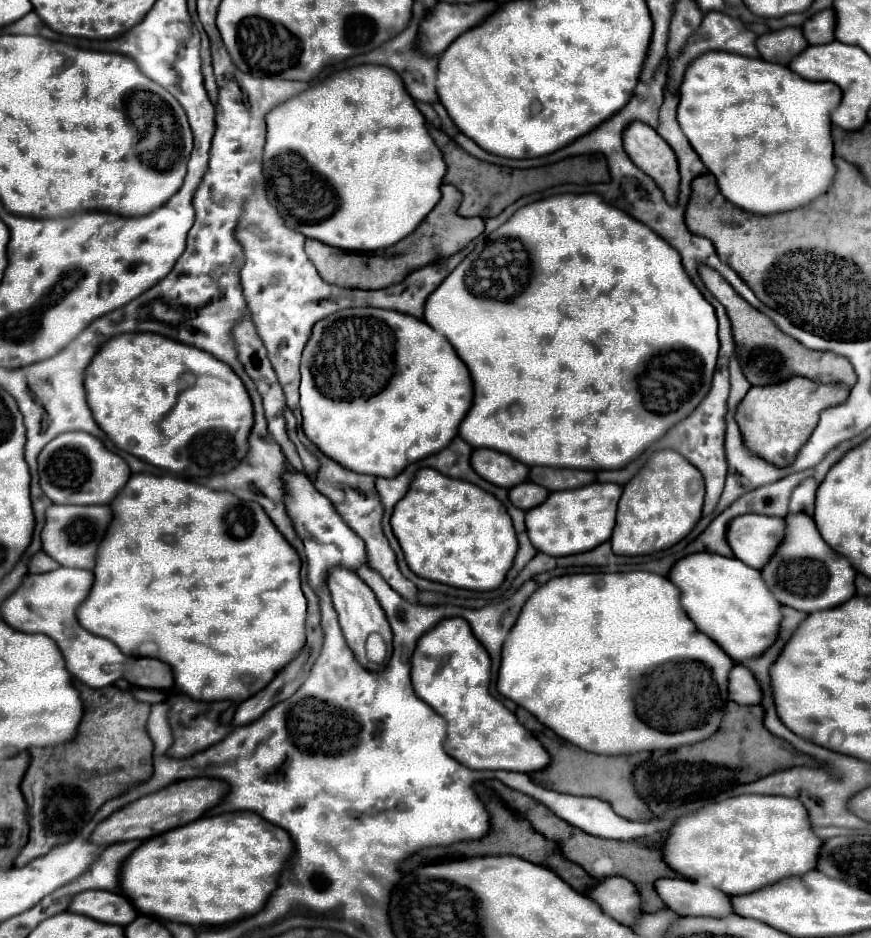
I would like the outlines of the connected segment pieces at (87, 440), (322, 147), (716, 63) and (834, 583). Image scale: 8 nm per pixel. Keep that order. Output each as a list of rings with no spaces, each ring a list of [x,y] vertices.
[[[73,431],[55,437],[39,453],[39,477],[43,493],[59,505],[109,505],[131,477],[123,457],[111,453],[97,437]]]
[[[359,65],[359,67],[349,67],[343,69],[335,75],[329,75],[327,79],[311,85],[307,91],[295,95],[293,99],[281,103],[279,107],[271,109],[267,113],[267,143],[265,143],[265,153],[263,153],[263,175],[267,179],[267,197],[281,211],[285,217],[287,225],[305,237],[319,239],[331,247],[339,247],[345,251],[375,251],[383,247],[391,247],[397,241],[405,239],[411,235],[419,223],[433,211],[433,207],[441,199],[441,183],[447,173],[447,165],[441,157],[441,151],[437,149],[435,141],[431,139],[427,127],[425,127],[425,117],[417,109],[413,97],[407,93],[403,79],[389,67],[383,65]]]
[[[707,53],[703,57],[697,57],[685,71],[685,79],[681,83],[681,101],[679,101],[679,109],[677,109],[677,119],[681,123],[683,133],[691,141],[691,147],[697,151],[699,159],[707,167],[707,171],[715,175],[719,191],[727,201],[731,201],[735,207],[739,207],[739,209],[743,209],[747,213],[775,215],[775,213],[787,213],[791,209],[799,209],[803,205],[809,205],[819,195],[825,195],[829,191],[829,187],[833,185],[833,177],[837,173],[837,167],[833,163],[835,153],[833,153],[831,117],[829,115],[831,115],[831,109],[835,109],[835,105],[839,105],[841,99],[843,99],[843,93],[835,83],[829,83],[829,81],[821,81],[821,83],[819,81],[817,83],[805,81],[785,65],[769,63],[769,61],[763,61],[763,59],[735,57],[731,53]]]
[[[805,513],[787,515],[787,533],[777,549],[777,553],[771,557],[771,561],[761,569],[763,579],[775,599],[781,605],[815,613],[831,607],[839,607],[845,601],[849,601],[855,595],[855,569],[845,557],[839,557],[821,537],[821,533],[815,529],[815,521],[807,517]]]

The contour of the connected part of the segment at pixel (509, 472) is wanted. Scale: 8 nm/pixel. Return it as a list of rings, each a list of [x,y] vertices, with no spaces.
[[[475,449],[471,455],[471,465],[485,481],[505,489],[529,479],[527,465],[493,449]]]

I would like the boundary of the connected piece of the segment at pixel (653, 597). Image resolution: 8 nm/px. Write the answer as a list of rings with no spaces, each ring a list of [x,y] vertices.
[[[629,571],[629,573],[577,573],[563,575],[547,581],[539,587],[523,605],[517,623],[513,625],[505,645],[503,645],[503,661],[499,669],[497,691],[519,707],[533,713],[539,723],[555,731],[561,739],[573,743],[575,747],[597,753],[597,755],[623,755],[623,753],[639,753],[639,751],[667,751],[677,749],[679,745],[693,745],[695,741],[705,741],[719,729],[725,711],[727,711],[727,673],[733,669],[731,657],[715,645],[703,631],[695,627],[695,623],[683,613],[681,593],[679,589],[663,575],[649,571]]]

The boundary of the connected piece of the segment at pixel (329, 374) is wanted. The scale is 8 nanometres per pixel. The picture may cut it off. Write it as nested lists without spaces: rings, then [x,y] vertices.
[[[343,309],[313,327],[301,359],[301,415],[305,435],[355,473],[397,477],[407,465],[445,449],[471,407],[471,375],[451,343],[427,323],[387,309]]]

